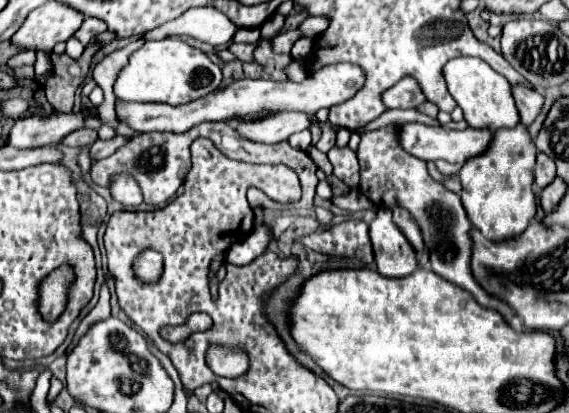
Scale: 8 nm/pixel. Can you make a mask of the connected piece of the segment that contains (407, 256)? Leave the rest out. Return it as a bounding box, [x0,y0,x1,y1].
[369,208,417,278]

